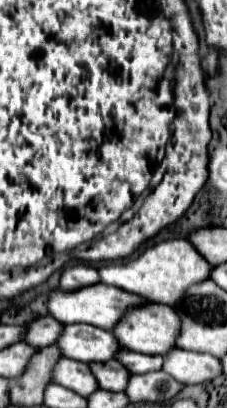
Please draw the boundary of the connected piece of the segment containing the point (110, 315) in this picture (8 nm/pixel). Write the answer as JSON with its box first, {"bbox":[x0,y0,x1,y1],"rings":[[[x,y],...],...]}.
{"bbox":[47,283,145,331],"rings":[[[99,283],[99,285],[83,287],[73,293],[53,291],[49,293],[47,307],[49,307],[49,313],[61,323],[87,323],[87,325],[95,325],[99,329],[111,331],[119,315],[123,315],[131,305],[139,305],[139,301],[145,301],[145,297],[135,297],[133,293],[123,293],[123,289],[115,289],[113,285]]]}

